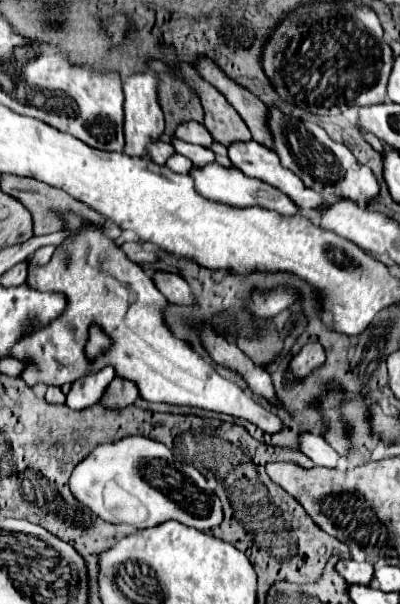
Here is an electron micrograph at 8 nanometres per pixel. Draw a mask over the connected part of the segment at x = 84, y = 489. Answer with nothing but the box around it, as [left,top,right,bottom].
[69,437,223,531]

